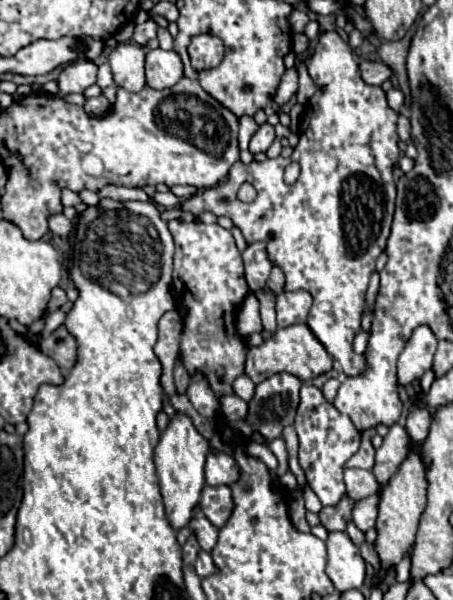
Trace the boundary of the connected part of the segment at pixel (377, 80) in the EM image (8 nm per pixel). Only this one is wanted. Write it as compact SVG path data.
M370 60L360 62L360 72L362 72L362 80L372 86L380 86L384 80L388 80L392 76L392 70L386 64L370 62Z

